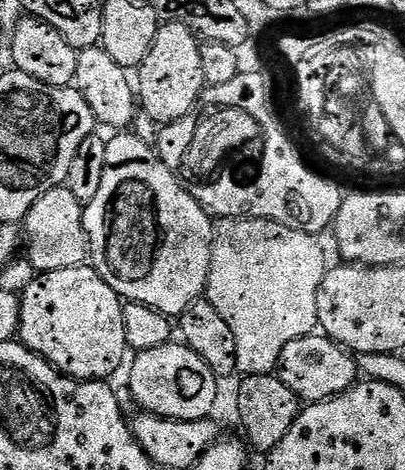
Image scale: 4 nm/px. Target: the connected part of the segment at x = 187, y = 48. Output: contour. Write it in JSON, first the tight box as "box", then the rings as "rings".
{"box":[136,20,208,124],"rings":[[[173,20],[159,25],[158,35],[148,52],[148,56],[142,61],[136,70],[136,89],[138,101],[144,114],[147,114],[157,124],[178,124],[181,118],[186,118],[194,110],[198,97],[204,94],[208,83],[204,72],[204,60],[202,59],[202,42],[194,31],[188,29],[183,22]]]}

